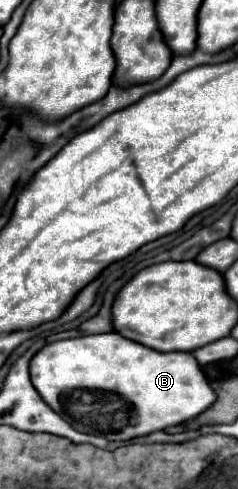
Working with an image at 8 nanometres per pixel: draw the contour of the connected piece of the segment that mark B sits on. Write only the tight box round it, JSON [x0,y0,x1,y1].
[30,332,216,440]

